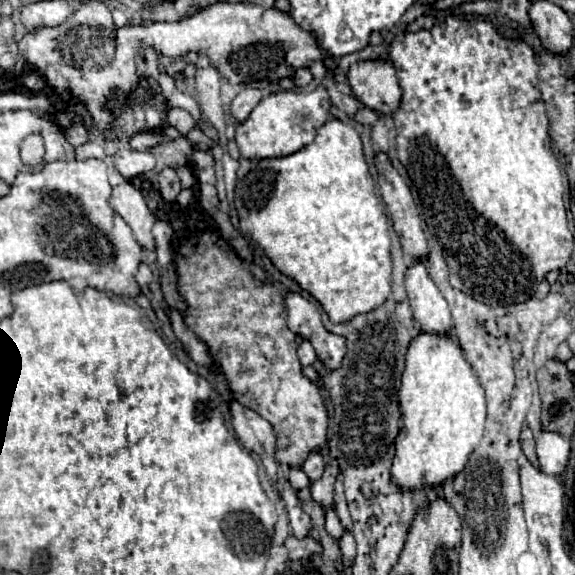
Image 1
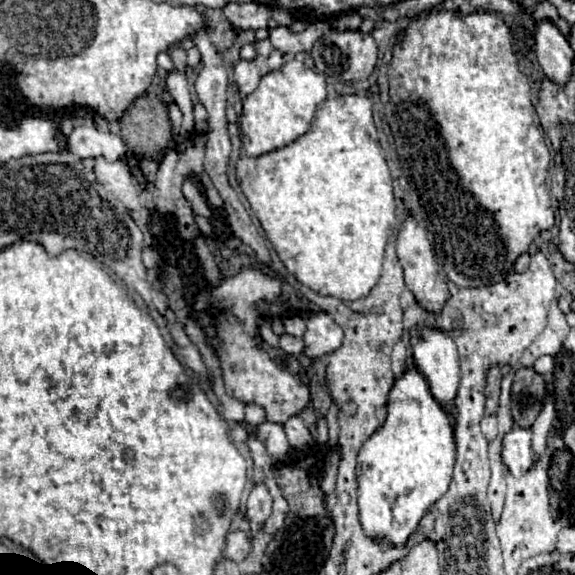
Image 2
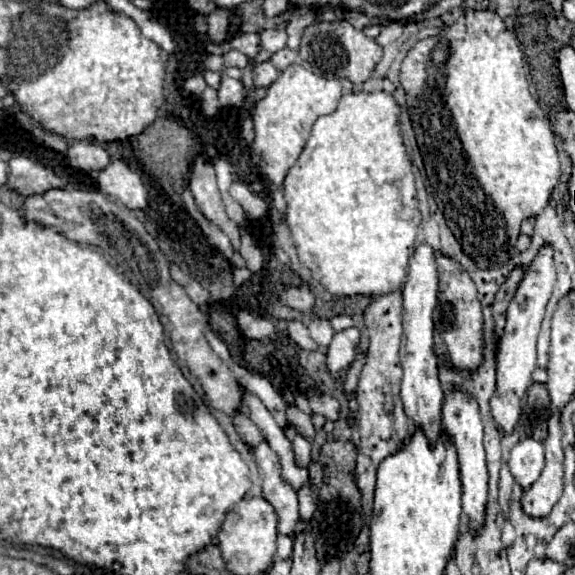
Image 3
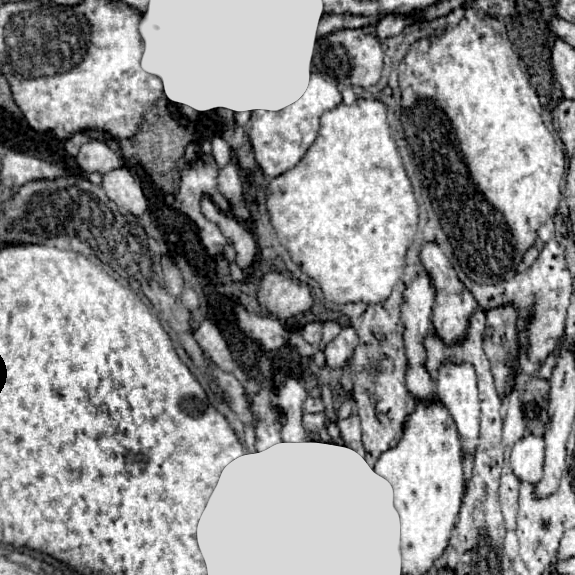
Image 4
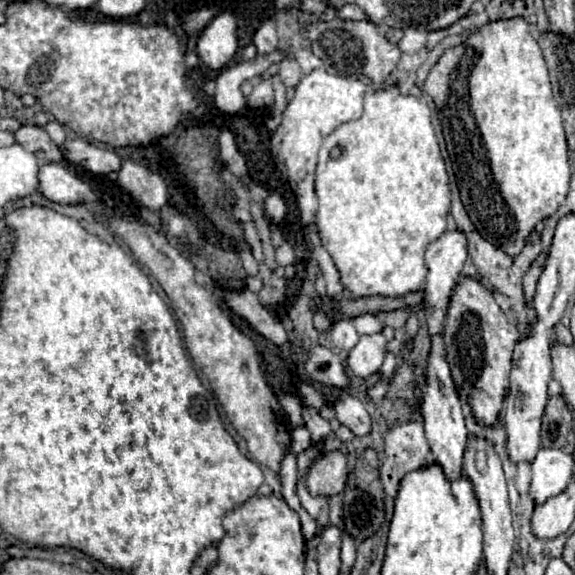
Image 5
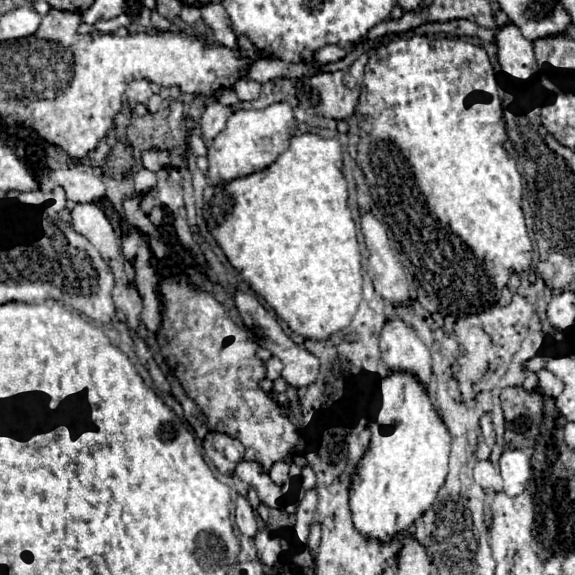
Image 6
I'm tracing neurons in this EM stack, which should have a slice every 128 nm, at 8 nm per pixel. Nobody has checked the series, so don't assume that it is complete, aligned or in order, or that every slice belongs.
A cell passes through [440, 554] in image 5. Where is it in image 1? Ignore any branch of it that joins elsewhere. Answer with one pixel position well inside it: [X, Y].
[444, 408]

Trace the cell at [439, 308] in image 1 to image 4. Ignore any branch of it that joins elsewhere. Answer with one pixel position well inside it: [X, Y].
[457, 388]

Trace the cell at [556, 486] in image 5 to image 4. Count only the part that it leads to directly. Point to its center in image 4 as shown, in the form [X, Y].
[528, 455]

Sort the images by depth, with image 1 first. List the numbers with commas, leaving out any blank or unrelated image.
1, 6, 2, 4, 3, 5

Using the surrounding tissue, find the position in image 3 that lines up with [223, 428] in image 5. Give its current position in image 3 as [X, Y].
[203, 423]

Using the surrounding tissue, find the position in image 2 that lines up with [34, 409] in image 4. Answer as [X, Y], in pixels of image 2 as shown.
[17, 392]

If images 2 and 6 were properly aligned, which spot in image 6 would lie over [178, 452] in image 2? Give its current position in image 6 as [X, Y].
[164, 489]

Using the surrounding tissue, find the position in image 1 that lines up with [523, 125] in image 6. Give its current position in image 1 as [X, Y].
[561, 108]

